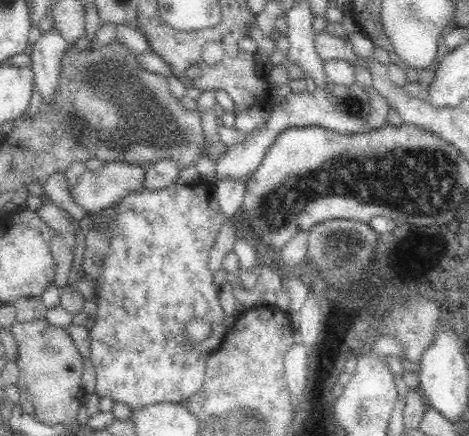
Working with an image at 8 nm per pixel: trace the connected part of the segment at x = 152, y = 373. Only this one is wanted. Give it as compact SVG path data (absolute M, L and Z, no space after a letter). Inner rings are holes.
M199 179L191 183L174 183L170 187L163 189L148 189L139 195L130 195L111 208L106 208L98 212L91 213L90 219L93 225L101 229L101 233L107 237L108 253L104 258L102 271L95 281L95 292L92 300L96 303L95 324L89 330L90 332L90 360L96 371L96 389L95 394L100 397L110 397L115 403L123 403L130 407L132 414L143 408L162 404L183 404L192 396L197 395L203 387L206 363L211 353L202 351L194 342L184 334L184 325L190 319L201 319L210 325L222 325L227 316L218 300L219 285L214 283L216 273L212 274L208 267L210 261L210 251L216 243L216 237L220 231L220 226L226 221L226 216L221 212L220 203L214 194L212 183L204 179Z

